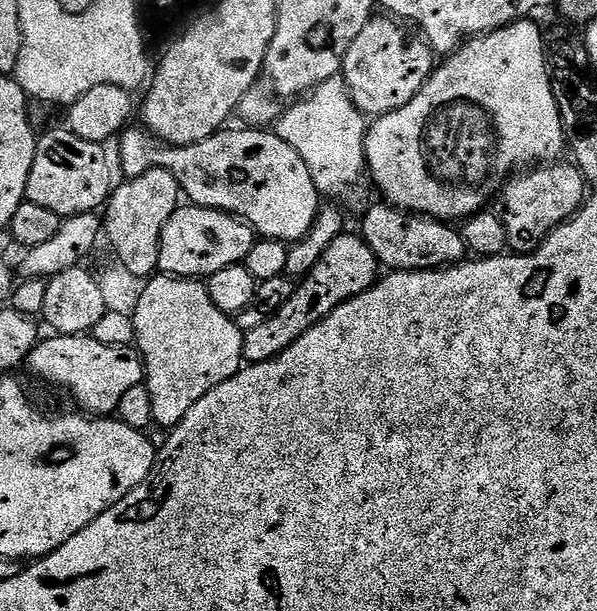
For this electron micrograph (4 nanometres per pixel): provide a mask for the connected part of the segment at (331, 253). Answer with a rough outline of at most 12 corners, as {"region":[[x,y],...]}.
{"region":[[361,235],[338,236],[280,311],[243,361],[278,359],[379,279]]}

